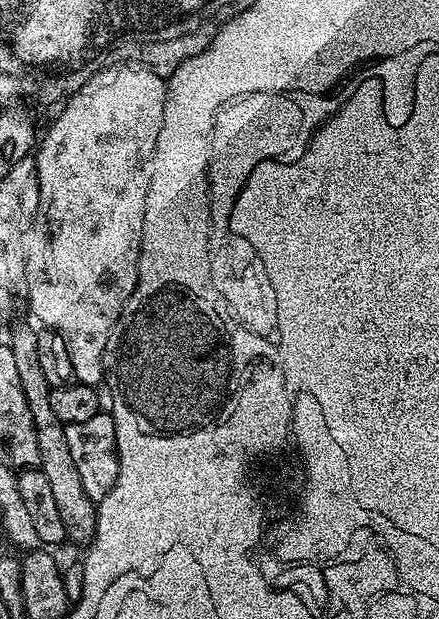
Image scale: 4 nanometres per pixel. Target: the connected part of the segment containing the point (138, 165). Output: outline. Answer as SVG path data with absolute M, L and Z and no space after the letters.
M122 65L119 69L105 69L99 68L93 77L85 78L84 85L80 86L78 93L74 93L70 97L70 102L62 109L62 117L58 117L54 121L54 126L46 133L46 142L39 144L36 149L36 164L38 167L38 186L40 187L40 203L38 210L34 216L34 225L30 228L30 240L26 243L26 250L28 251L28 287L26 288L25 300L30 301L30 309L34 312L34 317L38 321L43 321L41 324L47 329L53 329L64 339L64 343L68 343L68 356L72 359L72 371L74 372L74 381L79 385L91 385L93 387L101 386L104 378L107 376L106 368L102 362L104 351L110 347L110 332L116 323L116 319L120 315L120 311L126 307L128 299L132 295L132 291L138 282L138 264L140 263L140 251L142 250L142 228L144 227L144 199L148 199L148 183L150 182L150 172L152 171L152 144L158 134L158 118L164 115L164 103L166 102L166 81L163 78L158 78L157 73L152 69L133 69L130 65Z

